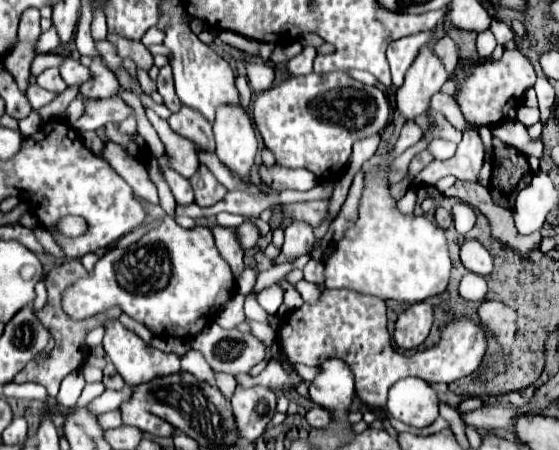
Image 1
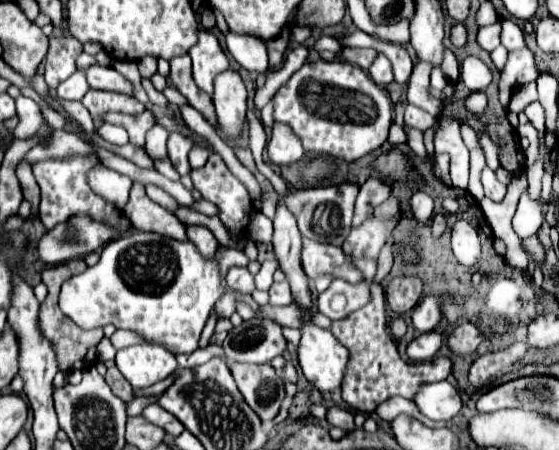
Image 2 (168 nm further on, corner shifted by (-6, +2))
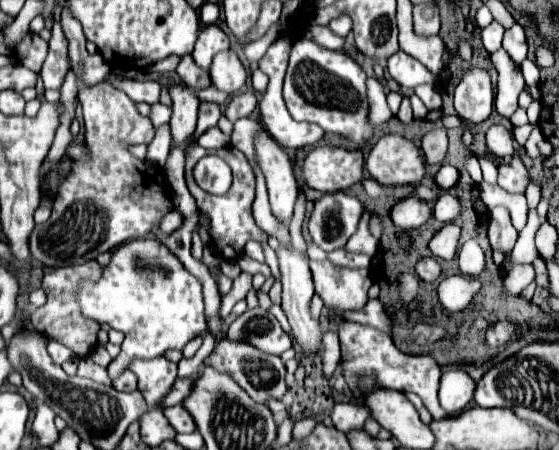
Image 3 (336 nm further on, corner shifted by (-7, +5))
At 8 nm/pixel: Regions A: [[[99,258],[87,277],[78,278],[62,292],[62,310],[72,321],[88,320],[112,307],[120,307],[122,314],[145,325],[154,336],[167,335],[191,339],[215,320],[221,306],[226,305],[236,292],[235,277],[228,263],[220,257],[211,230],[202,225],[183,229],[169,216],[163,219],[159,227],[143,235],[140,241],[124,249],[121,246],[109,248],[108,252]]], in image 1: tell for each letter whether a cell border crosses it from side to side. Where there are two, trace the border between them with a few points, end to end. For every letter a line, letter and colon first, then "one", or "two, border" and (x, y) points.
A: one

